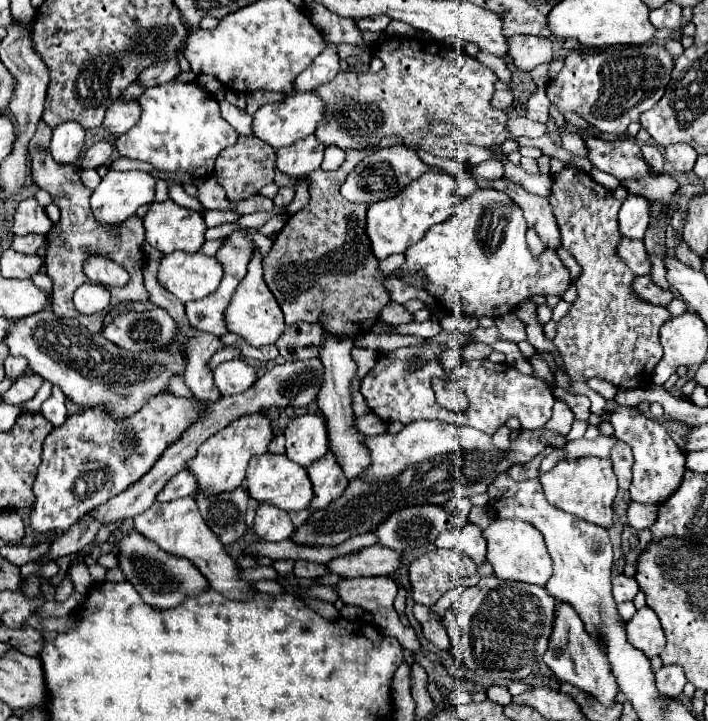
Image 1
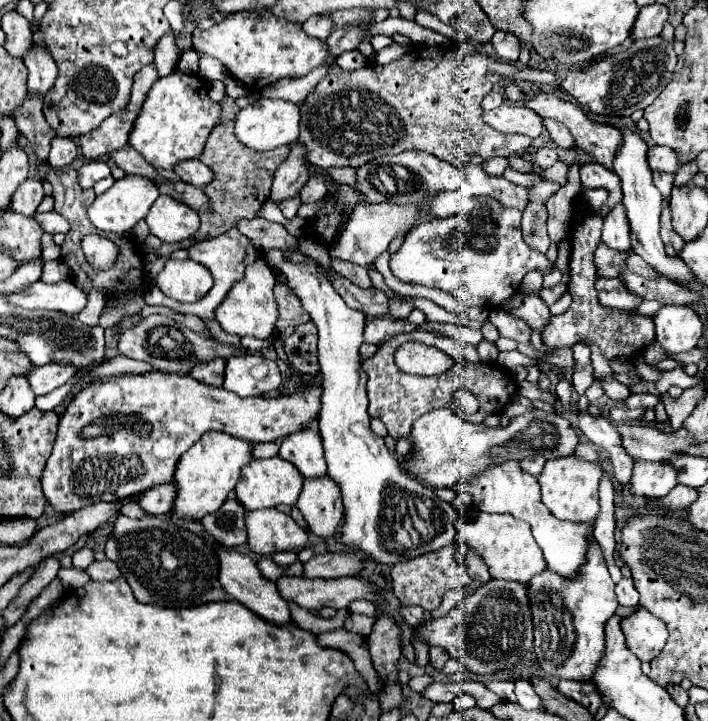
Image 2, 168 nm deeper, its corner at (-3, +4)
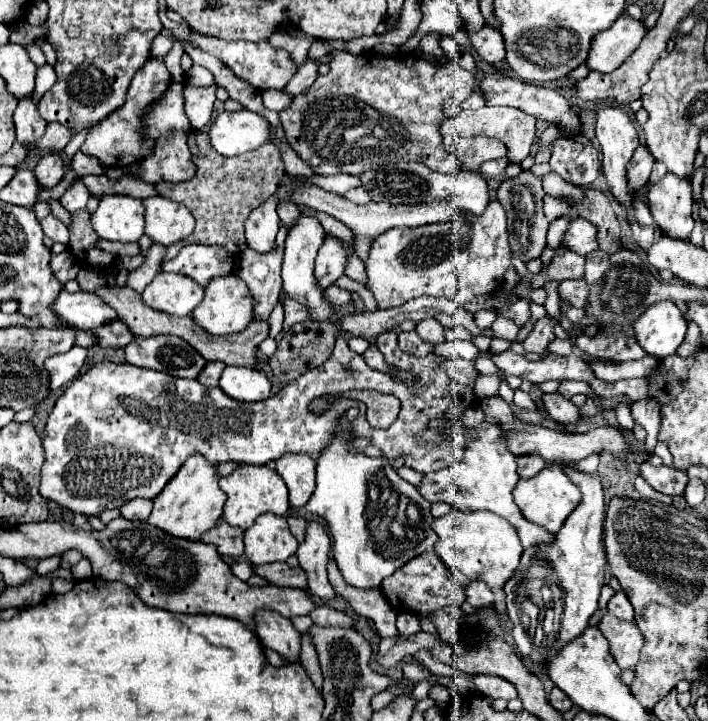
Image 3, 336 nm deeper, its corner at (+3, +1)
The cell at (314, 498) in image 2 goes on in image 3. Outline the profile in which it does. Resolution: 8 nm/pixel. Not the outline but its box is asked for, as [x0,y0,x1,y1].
[296,520,336,602]

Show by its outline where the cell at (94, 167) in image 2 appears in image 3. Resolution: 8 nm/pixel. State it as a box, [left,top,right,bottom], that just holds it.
[60,178,90,212]

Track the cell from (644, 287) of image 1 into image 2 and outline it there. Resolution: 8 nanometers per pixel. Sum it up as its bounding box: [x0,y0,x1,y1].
[596,277,642,311]

